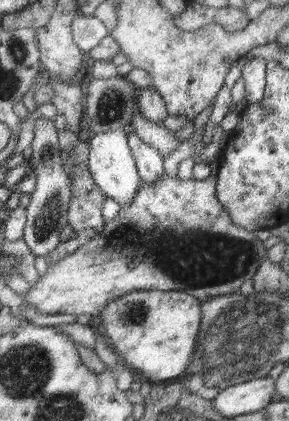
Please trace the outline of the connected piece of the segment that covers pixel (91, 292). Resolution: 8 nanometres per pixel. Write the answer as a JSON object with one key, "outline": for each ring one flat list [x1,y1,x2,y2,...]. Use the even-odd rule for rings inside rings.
{"outline":[[166,173,153,182,142,183,131,204,121,207,117,217,105,223,99,235,90,239,61,261,49,264,47,273,23,297,26,306,35,306,46,314,100,315,104,307,134,290,167,290,187,292,197,299,235,293,243,282,253,279,267,257,268,248,253,232,232,223,225,207,216,199,217,177,202,181,169,177]]}

